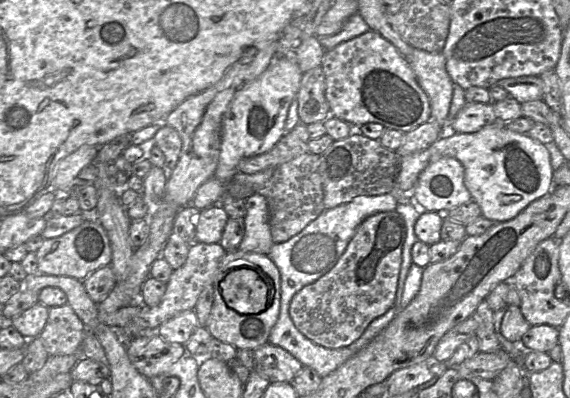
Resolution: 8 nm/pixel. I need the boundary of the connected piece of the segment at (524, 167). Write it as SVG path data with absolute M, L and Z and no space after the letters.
M505 122L487 125L475 133L444 132L429 148L400 158L396 186L412 193L421 172L432 162L452 157L464 167L464 183L482 212L482 216L496 222L513 219L530 203L547 195L554 186L550 154L544 144L527 133L506 129Z

